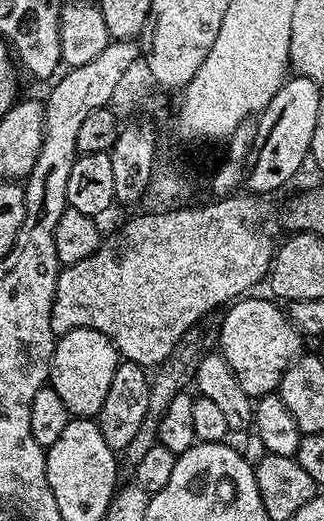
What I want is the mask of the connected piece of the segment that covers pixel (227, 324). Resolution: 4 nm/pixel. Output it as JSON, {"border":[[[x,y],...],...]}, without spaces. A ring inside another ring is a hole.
{"border":[[[244,296],[226,306],[224,313],[227,314],[219,325],[217,349],[223,354],[225,363],[229,363],[233,375],[237,375],[237,383],[241,383],[245,395],[258,399],[278,390],[287,368],[304,352],[305,337],[296,325],[292,325],[282,304],[255,296]]]}

